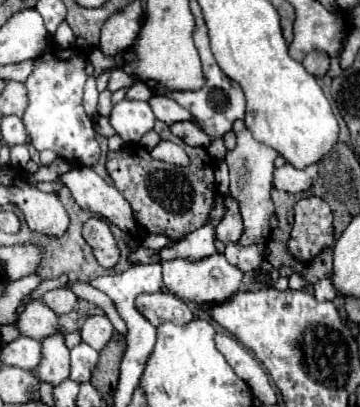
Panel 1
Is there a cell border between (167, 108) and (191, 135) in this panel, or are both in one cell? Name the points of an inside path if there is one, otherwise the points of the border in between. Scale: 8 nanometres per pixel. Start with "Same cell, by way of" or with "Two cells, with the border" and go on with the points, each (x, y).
Two cells, with the border (170, 126), (179, 120), (195, 123)

